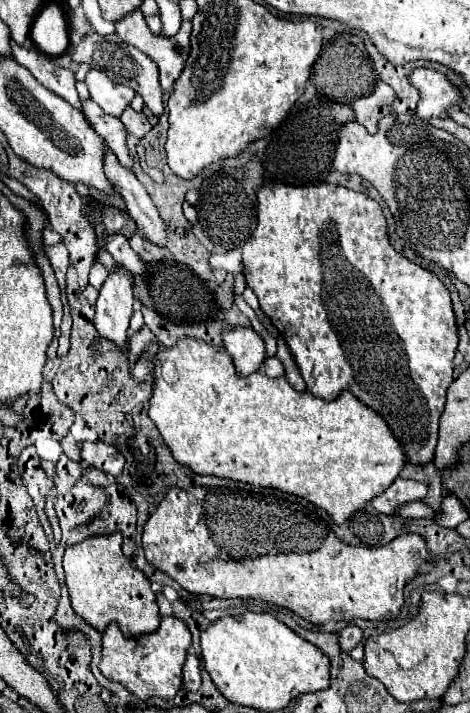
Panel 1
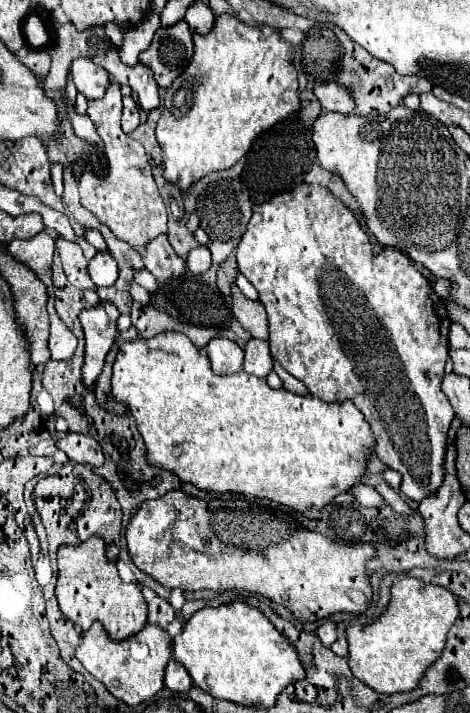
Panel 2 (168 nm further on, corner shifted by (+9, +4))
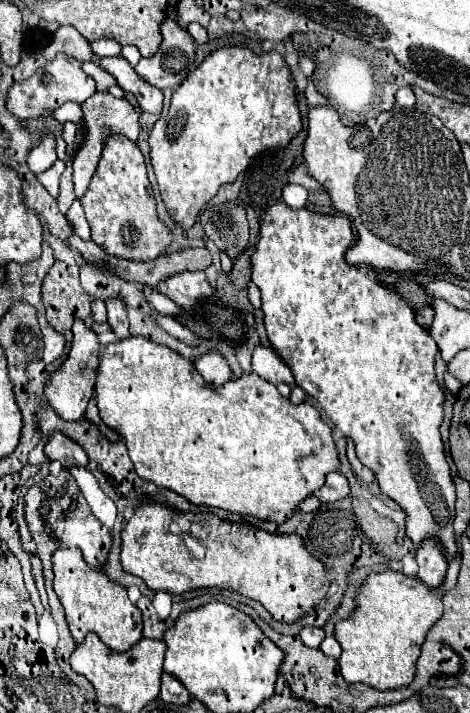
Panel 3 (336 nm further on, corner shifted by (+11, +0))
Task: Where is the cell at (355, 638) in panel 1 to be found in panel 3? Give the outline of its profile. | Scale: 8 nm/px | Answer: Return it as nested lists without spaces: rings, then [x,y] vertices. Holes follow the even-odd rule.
[[[304,628],[300,632],[300,638],[308,648],[320,648],[320,644],[324,640],[324,630],[322,628]]]

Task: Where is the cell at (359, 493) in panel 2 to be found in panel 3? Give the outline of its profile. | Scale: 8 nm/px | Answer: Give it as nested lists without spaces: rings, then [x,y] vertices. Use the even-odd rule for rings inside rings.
[[[330,472],[326,476],[324,488],[316,492],[316,498],[320,498],[322,502],[338,502],[338,500],[344,500],[346,496],[350,496],[350,484],[346,476],[342,476],[340,472]]]

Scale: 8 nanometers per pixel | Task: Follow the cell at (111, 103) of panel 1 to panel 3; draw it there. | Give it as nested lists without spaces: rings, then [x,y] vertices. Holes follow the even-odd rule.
[[[60,54],[60,56],[56,56],[54,62],[48,62],[42,70],[38,70],[26,82],[14,84],[8,90],[6,106],[8,106],[8,110],[12,110],[20,118],[36,118],[36,116],[44,116],[50,110],[60,108],[66,102],[78,102],[78,104],[82,104],[94,92],[96,92],[96,84],[94,84],[94,80],[88,74],[84,74],[82,62],[74,60],[68,54]]]

